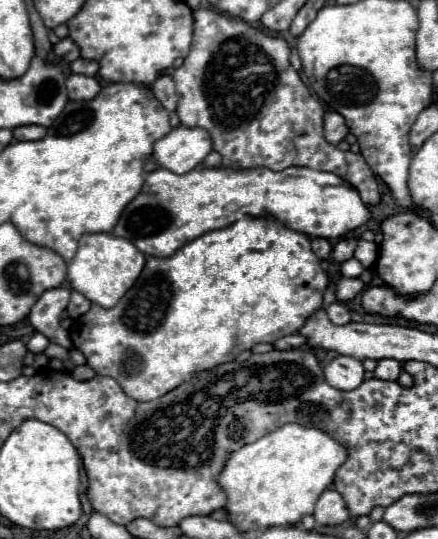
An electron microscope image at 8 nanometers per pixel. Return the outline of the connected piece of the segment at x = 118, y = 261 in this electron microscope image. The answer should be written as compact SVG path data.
M104 232L84 234L78 242L76 256L68 264L68 282L72 290L84 294L90 302L102 308L112 308L136 282L144 268L144 260L144 254L140 254L140 250L136 250L136 246L126 238Z

